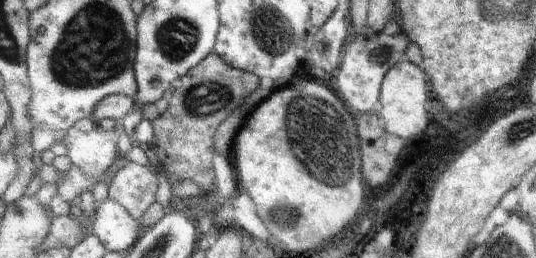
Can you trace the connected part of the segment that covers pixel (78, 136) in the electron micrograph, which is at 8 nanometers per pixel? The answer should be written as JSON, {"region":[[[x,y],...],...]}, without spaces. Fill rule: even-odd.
{"region":[[[99,125],[91,132],[82,132],[74,127],[68,129],[65,137],[64,145],[68,147],[68,156],[77,165],[92,177],[100,177],[116,159],[121,156],[118,145],[118,135],[116,129],[112,131],[104,131]]]}

